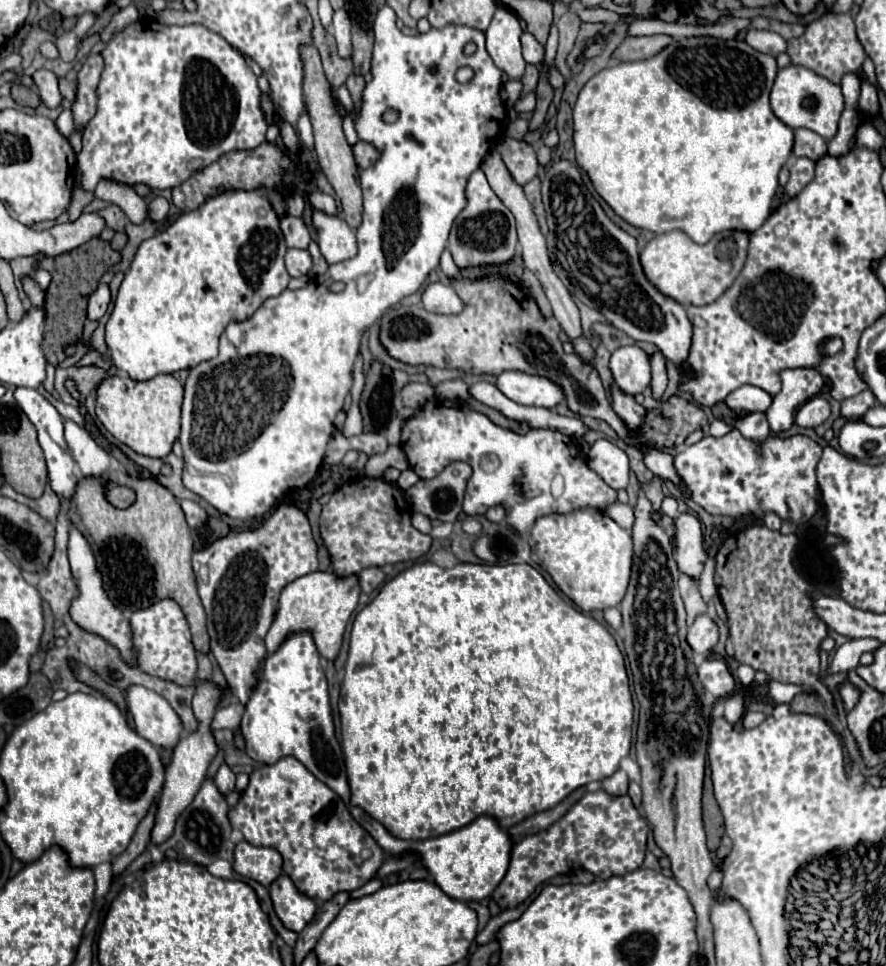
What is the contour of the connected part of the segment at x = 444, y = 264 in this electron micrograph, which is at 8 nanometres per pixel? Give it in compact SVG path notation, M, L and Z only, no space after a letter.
M449 248L443 250L443 254L441 254L441 262L439 262L439 268L441 268L443 274L447 274L449 278L459 278L459 268L455 266L455 262L453 262L453 258L451 258Z

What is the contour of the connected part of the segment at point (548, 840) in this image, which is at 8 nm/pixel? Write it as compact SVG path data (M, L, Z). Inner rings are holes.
M605 790L587 792L581 802L577 802L569 814L565 814L565 818L513 846L509 870L495 888L493 898L501 908L515 908L539 884L577 866L593 872L597 878L609 878L613 874L637 870L645 858L647 834L649 826L627 794L611 796Z

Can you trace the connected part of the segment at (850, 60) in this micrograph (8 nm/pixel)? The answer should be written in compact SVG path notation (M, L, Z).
M825 12L821 18L805 26L803 36L787 40L787 54L793 66L805 66L833 84L839 84L845 74L855 72L865 60L865 50L855 34L853 16L835 12Z

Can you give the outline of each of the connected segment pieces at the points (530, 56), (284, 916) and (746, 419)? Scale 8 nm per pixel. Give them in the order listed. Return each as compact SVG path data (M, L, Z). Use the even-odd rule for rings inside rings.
M523 32L521 34L521 46L523 46L523 58L525 62L539 66L543 62L545 56L545 48L535 40L535 36L531 32Z
M281 874L271 886L271 900L273 900L273 906L275 906L275 912L277 916L281 918L281 922L293 930L293 932L301 932L313 918L317 906L315 902L301 894L295 884L291 882L289 876Z
M747 412L745 416L739 416L735 428L739 428L739 432L745 434L745 438L751 438L755 442L765 440L771 434L765 412Z

